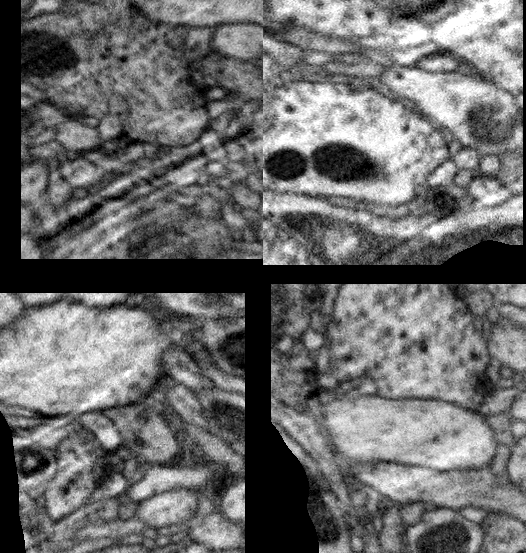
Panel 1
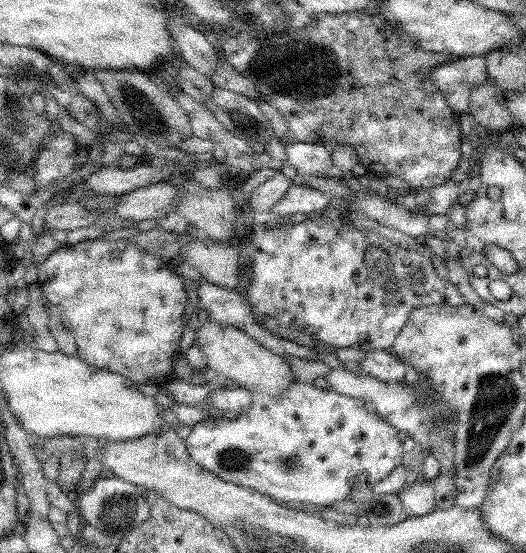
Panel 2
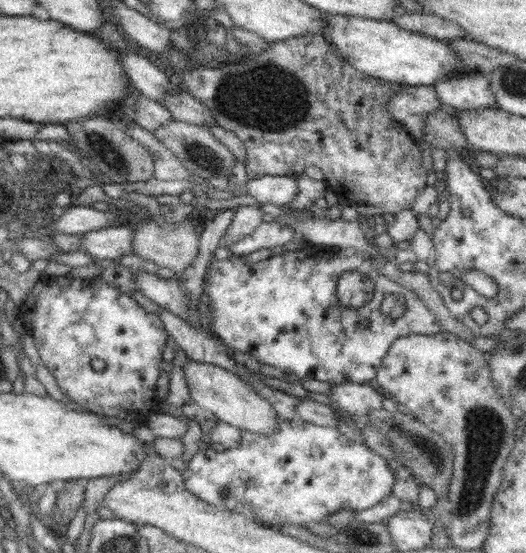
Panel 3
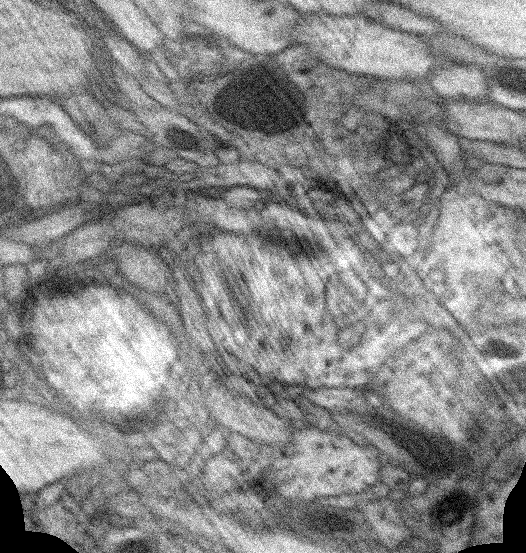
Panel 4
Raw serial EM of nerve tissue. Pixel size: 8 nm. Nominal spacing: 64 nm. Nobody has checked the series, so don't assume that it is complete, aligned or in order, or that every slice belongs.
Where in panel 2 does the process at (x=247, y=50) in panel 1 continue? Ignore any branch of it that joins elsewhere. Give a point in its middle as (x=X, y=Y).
(x=512, y=69)

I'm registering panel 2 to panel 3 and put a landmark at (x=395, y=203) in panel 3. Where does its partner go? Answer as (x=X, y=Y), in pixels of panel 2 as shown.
(x=425, y=178)

